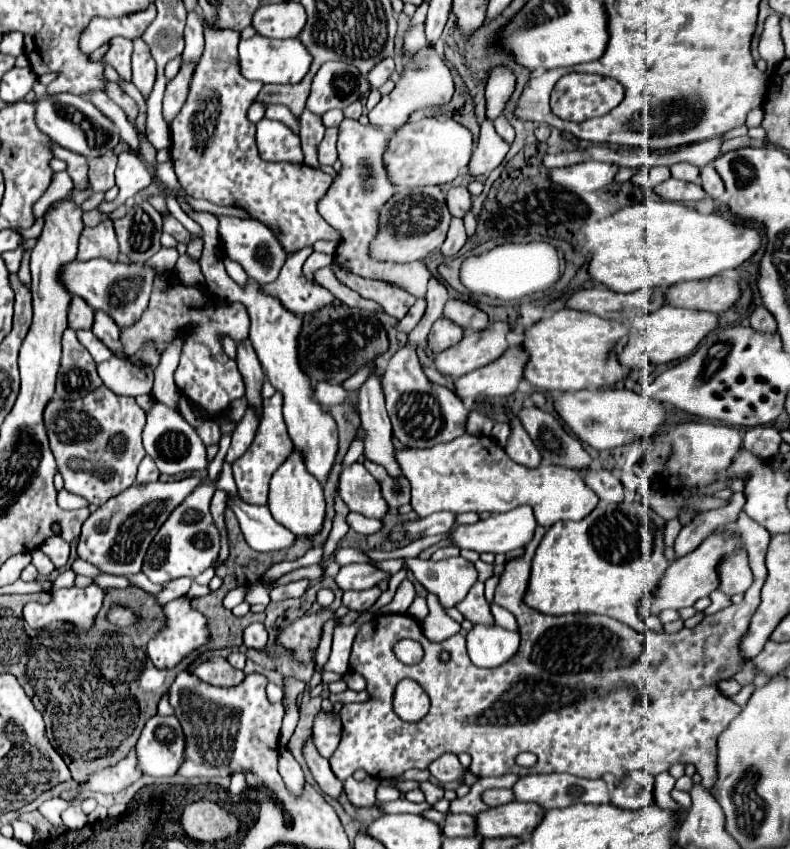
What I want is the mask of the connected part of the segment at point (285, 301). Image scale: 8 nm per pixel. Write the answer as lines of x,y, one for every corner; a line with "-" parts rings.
303,247
291,253
287,257
287,263
283,265
279,279
275,283
261,285
263,293
279,299
287,311
299,317
307,313
315,313
335,299
329,289
313,283
303,275
303,263
311,253
313,247

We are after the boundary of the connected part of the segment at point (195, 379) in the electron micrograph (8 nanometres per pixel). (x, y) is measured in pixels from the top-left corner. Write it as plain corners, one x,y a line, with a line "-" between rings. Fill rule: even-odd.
171,271
159,273
153,283
153,293
149,307
141,315
137,323
131,327
121,329
121,343
123,343
123,357
135,355
145,341
153,341
159,353
167,349
171,339
175,339
179,333
185,333
185,341
181,347
179,369
177,369
177,387
181,393
191,399
203,415
209,419
221,417
227,413
229,403
243,397
243,377
239,375
233,361
227,363
215,363
213,353
207,345
221,345
223,337
231,337
233,341
241,343
249,335
249,315
247,309
241,303
221,305
207,291
201,291
199,287
187,287
181,279
177,279

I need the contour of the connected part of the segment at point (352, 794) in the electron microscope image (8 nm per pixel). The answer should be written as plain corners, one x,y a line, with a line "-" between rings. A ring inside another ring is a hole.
349,777
345,781
345,793
349,797
349,801
357,807
371,807
375,805
375,789
377,789
379,781
365,777
363,781
355,781
353,777

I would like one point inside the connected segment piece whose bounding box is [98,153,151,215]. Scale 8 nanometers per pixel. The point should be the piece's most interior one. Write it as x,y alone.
131,175

